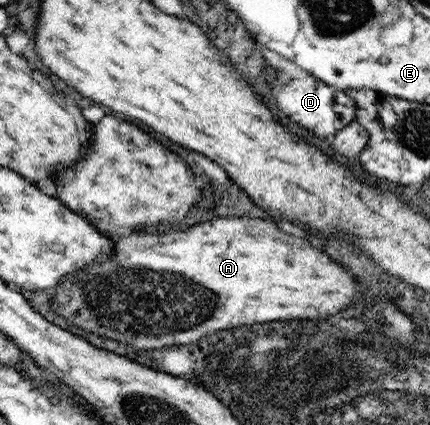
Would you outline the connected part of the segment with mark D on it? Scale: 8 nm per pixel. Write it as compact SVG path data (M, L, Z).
M309 75L283 83L281 87L277 87L275 95L275 109L279 109L279 113L287 117L289 123L303 129L305 135L313 139L317 137L319 141L330 140L340 127L353 120L355 108L354 101L343 91L331 89L320 79Z

